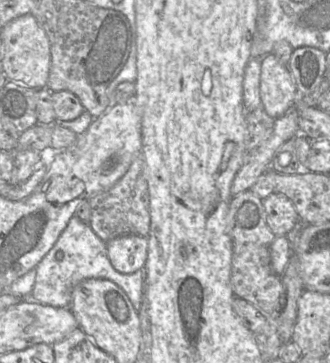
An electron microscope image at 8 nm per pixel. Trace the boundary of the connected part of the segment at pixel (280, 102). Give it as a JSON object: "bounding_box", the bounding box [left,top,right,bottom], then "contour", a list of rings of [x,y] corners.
{"bounding_box":[260,52,299,119],"contour":[[[273,52],[262,57],[260,97],[265,111],[274,119],[294,108],[299,98],[287,65],[280,63]]]}

